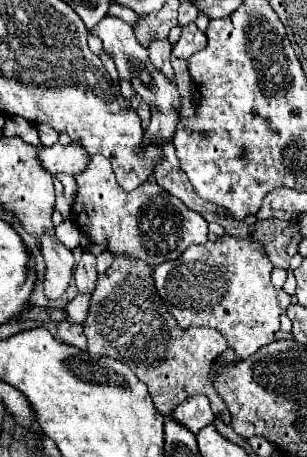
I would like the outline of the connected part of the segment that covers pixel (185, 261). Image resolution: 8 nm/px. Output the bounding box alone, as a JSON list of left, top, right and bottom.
[153,234,291,358]

